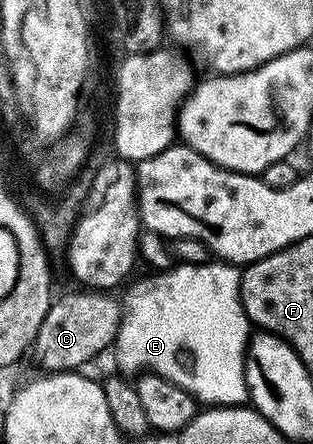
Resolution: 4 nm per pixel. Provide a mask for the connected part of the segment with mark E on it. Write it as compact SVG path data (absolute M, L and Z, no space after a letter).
M212 261L201 265L179 263L170 271L148 274L148 279L139 279L121 299L122 315L119 332L113 344L118 370L123 373L150 373L160 375L173 385L185 389L200 404L212 407L237 407L248 402L245 381L245 357L247 341L253 327L243 312L239 296L238 266Z

